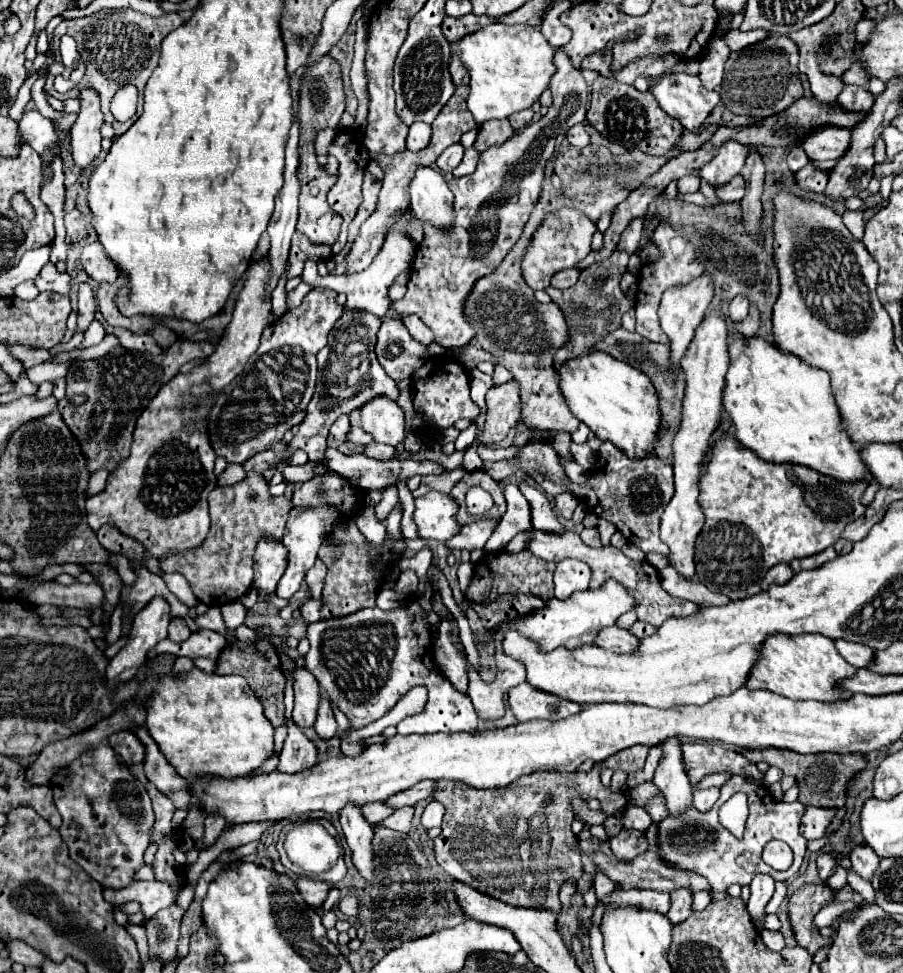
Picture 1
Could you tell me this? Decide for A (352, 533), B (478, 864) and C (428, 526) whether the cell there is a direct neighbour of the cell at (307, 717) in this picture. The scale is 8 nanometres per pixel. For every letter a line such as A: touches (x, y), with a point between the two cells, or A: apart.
A: apart
B: apart
C: apart

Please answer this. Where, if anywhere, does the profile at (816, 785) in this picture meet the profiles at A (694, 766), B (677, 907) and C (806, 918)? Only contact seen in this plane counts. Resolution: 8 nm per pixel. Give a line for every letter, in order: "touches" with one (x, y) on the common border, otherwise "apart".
A: touches (747, 757)
B: apart
C: apart

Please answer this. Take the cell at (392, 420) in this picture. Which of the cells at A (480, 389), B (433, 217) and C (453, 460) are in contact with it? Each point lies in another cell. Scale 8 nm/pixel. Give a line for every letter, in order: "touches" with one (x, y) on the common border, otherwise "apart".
A: apart
B: apart
C: apart

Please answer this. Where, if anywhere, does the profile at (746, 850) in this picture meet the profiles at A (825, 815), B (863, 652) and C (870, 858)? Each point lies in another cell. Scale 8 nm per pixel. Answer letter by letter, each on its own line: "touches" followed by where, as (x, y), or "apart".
A: touches (799, 824)
B: apart
C: apart

